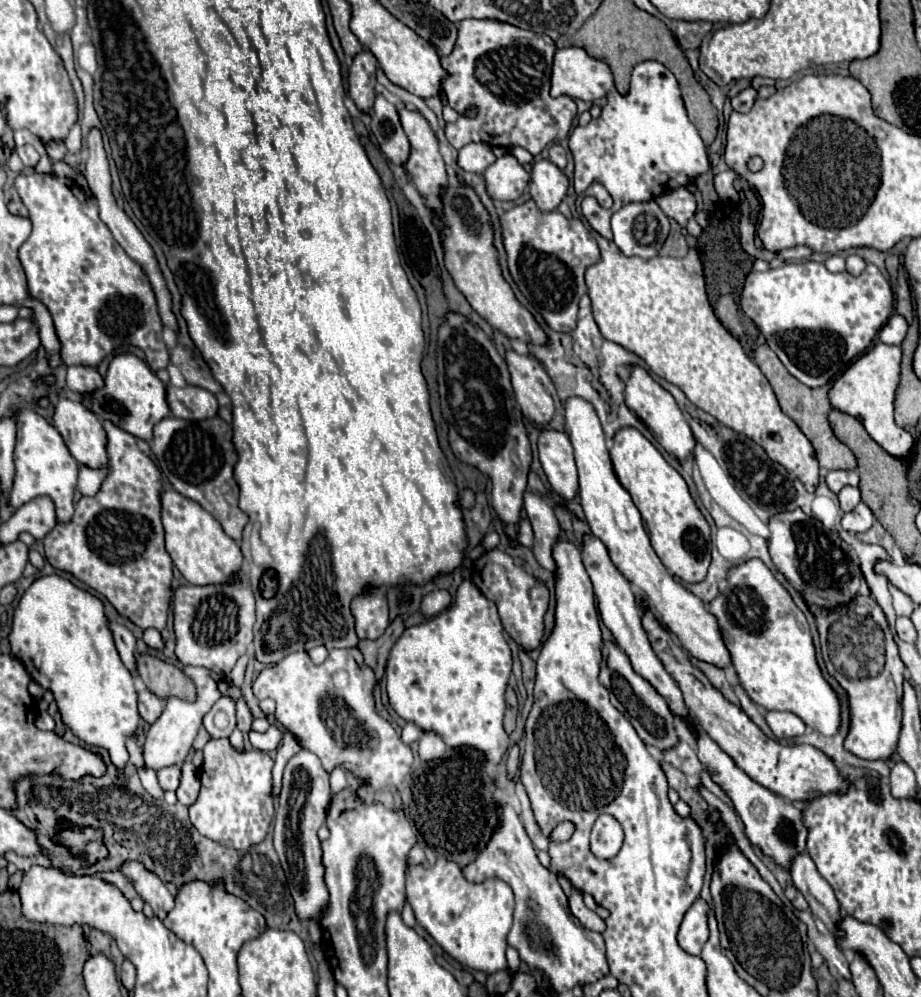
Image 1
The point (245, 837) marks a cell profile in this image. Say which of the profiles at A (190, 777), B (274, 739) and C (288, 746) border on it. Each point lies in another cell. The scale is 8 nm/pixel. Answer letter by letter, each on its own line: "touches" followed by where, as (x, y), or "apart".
A: touches (199, 790)
B: touches (257, 748)
C: touches (272, 779)

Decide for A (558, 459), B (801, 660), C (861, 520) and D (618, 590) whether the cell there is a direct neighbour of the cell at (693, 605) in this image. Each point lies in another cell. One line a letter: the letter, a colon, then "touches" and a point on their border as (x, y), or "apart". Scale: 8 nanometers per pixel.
A: touches (574, 460)
B: touches (720, 632)
C: apart
D: touches (612, 561)

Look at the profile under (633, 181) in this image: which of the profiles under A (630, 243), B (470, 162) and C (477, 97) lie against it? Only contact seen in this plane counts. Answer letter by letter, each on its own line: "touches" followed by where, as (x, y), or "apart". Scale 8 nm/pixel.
A: touches (621, 207)
B: apart
C: touches (570, 130)

